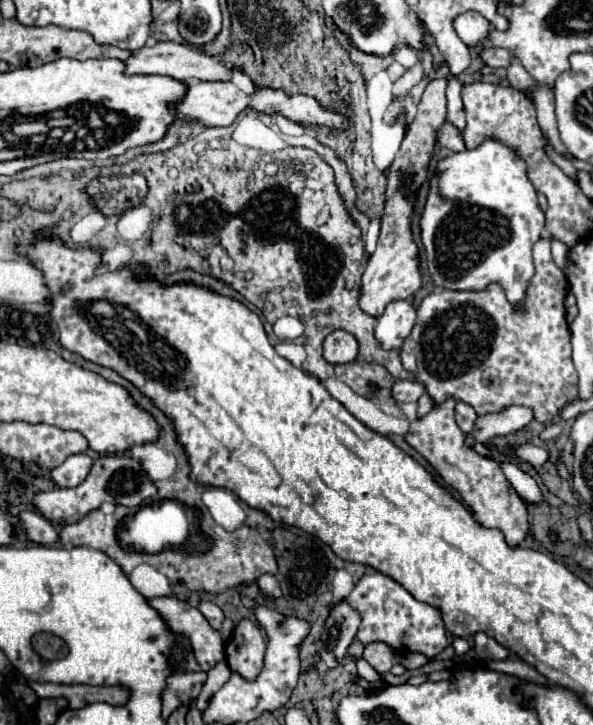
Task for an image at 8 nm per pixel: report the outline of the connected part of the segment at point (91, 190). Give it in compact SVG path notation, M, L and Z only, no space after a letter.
M119 174L119 176L97 176L89 182L87 188L83 188L83 192L89 196L89 202L103 214L107 216L119 216L123 210L127 208L135 208L139 206L145 196L149 194L149 186L143 174Z

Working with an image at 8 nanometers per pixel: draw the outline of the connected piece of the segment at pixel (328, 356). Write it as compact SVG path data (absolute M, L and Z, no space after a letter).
M335 330L325 338L323 344L323 358L329 364L349 364L357 356L357 340L345 332L345 330Z

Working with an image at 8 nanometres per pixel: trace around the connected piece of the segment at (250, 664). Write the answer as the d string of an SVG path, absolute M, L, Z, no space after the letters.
M241 620L225 646L225 658L229 668L247 680L255 680L255 676L263 668L263 654L265 640L257 624L251 620Z

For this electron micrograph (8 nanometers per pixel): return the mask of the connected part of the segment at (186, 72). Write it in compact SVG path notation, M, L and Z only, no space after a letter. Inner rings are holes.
M157 42L155 46L143 46L135 52L131 52L131 56L127 60L123 60L125 64L125 74L157 74L157 76L171 76L175 80L181 82L191 82L191 80L229 80L231 72L217 62L215 58L205 56L201 50L187 46L187 44L175 44L175 42Z

